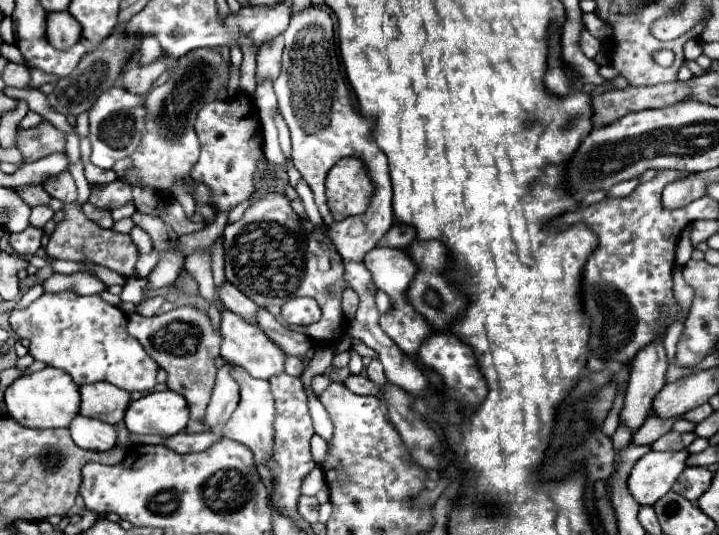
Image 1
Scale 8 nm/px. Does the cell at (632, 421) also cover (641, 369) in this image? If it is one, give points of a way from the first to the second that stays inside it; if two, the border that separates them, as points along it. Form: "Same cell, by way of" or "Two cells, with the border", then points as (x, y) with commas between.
Same cell, by way of (635, 393)

